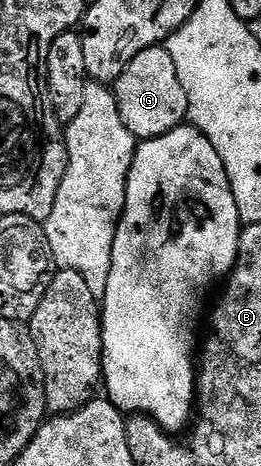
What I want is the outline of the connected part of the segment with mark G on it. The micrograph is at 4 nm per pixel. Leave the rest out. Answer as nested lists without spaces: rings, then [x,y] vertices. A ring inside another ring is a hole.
[[[165,46],[149,47],[136,53],[136,57],[132,57],[132,61],[126,64],[120,77],[114,80],[112,90],[116,110],[127,132],[133,138],[135,135],[135,140],[155,139],[164,133],[175,131],[177,127],[183,126],[187,118],[186,95],[178,83],[178,76],[174,73]]]

